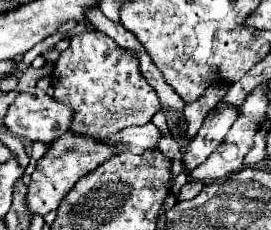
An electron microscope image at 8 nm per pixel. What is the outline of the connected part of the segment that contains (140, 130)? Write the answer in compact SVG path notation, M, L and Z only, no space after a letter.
M147 123L143 127L127 127L115 135L109 135L107 139L103 139L103 143L111 143L111 147L117 153L135 153L141 155L147 149L155 149L157 143L161 139L159 129L153 123Z

